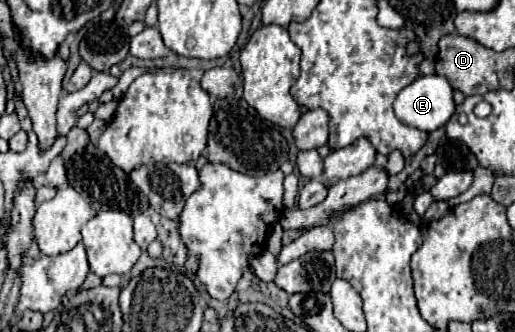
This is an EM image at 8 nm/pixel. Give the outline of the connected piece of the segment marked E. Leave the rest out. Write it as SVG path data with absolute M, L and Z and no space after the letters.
M432 74L432 76L420 76L410 86L406 86L396 102L394 110L396 116L418 130L432 132L440 126L444 126L456 104L452 98L452 86L444 76Z

